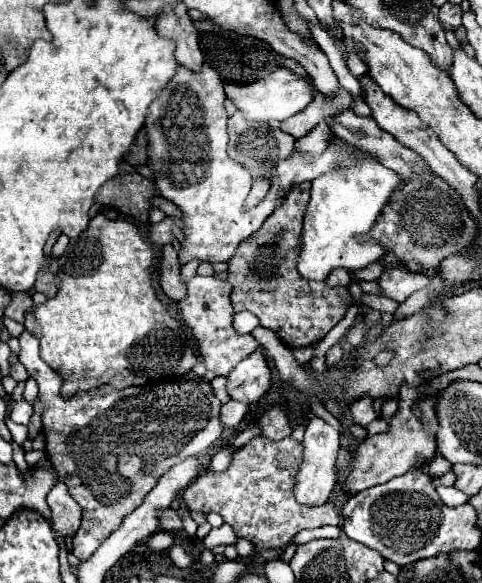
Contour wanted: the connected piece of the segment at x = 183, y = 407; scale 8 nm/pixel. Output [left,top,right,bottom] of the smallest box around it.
[18,331,222,561]

